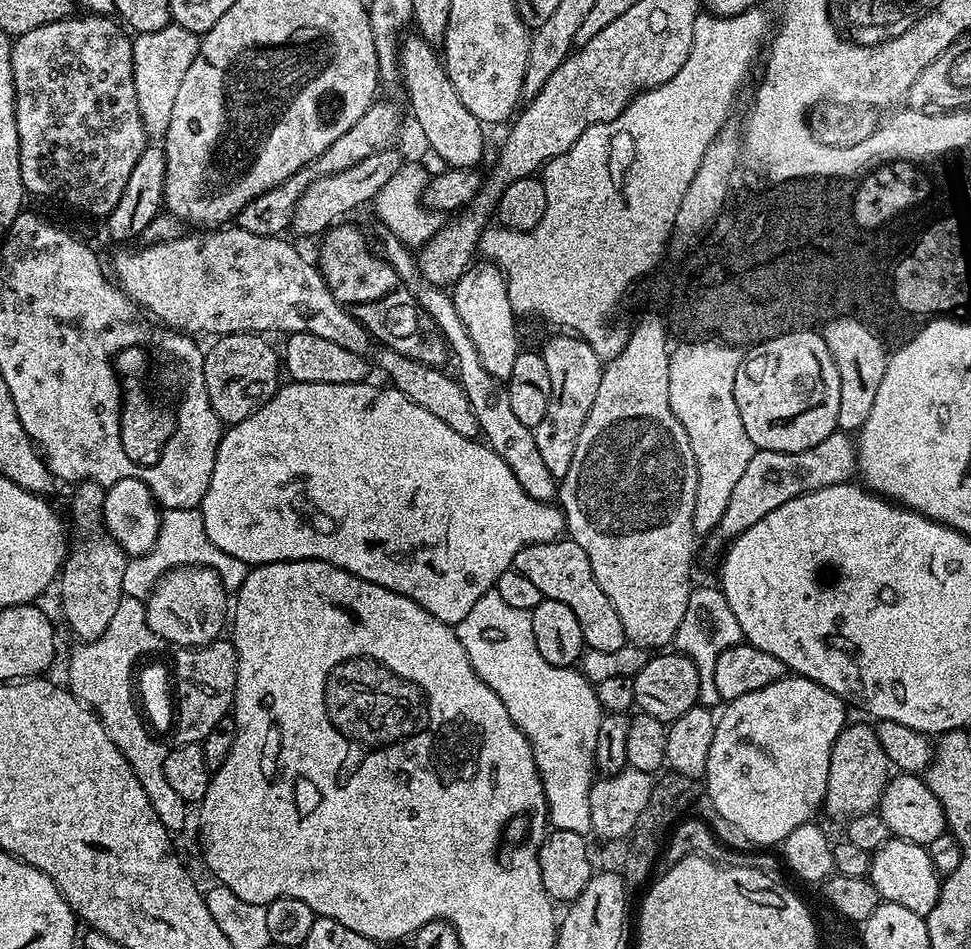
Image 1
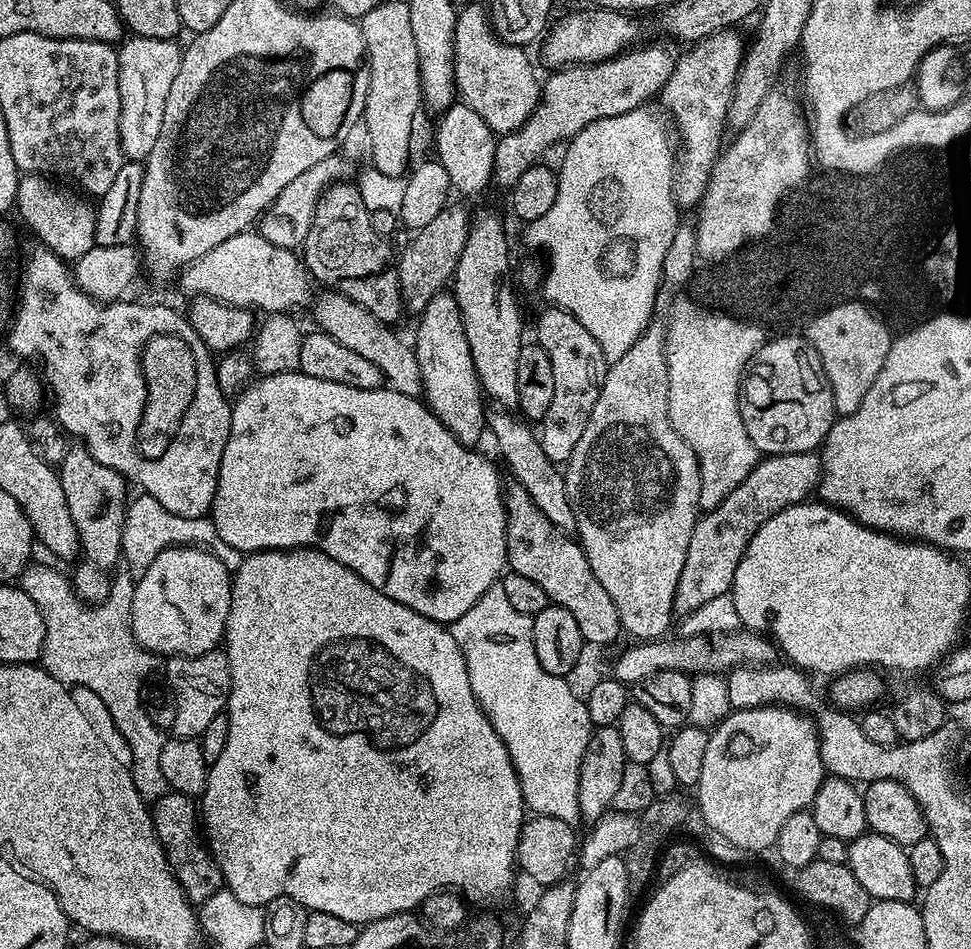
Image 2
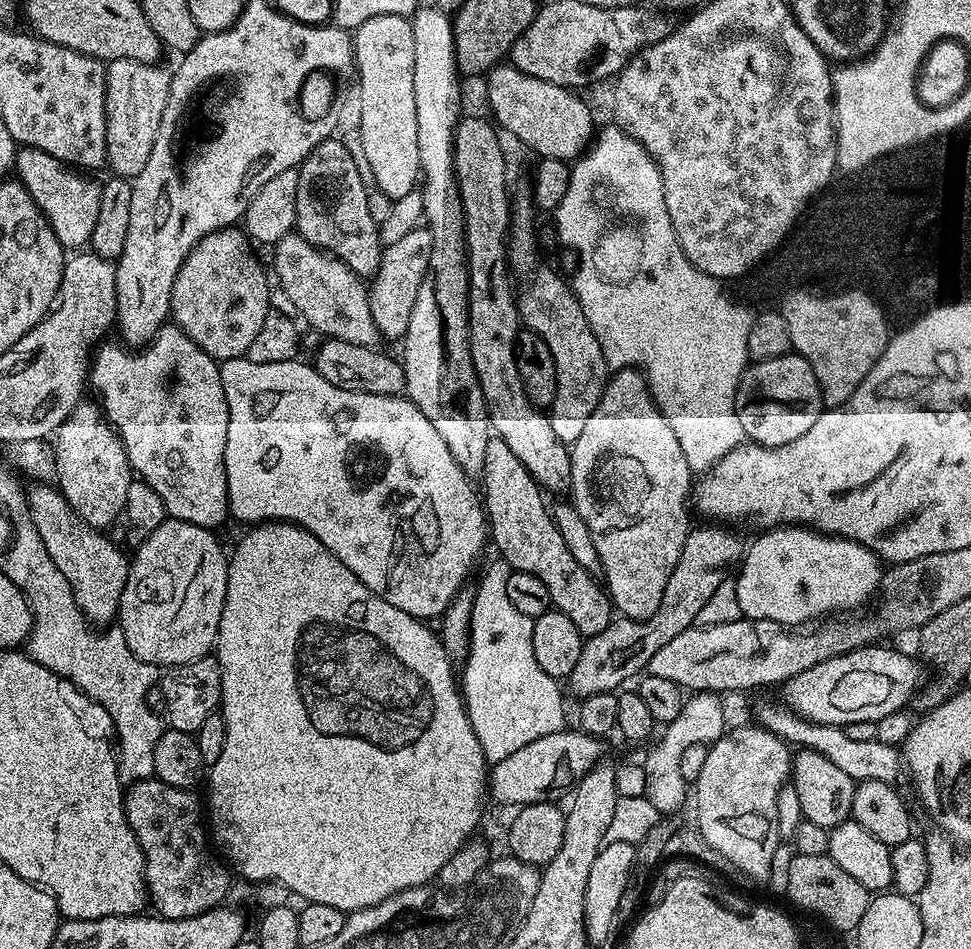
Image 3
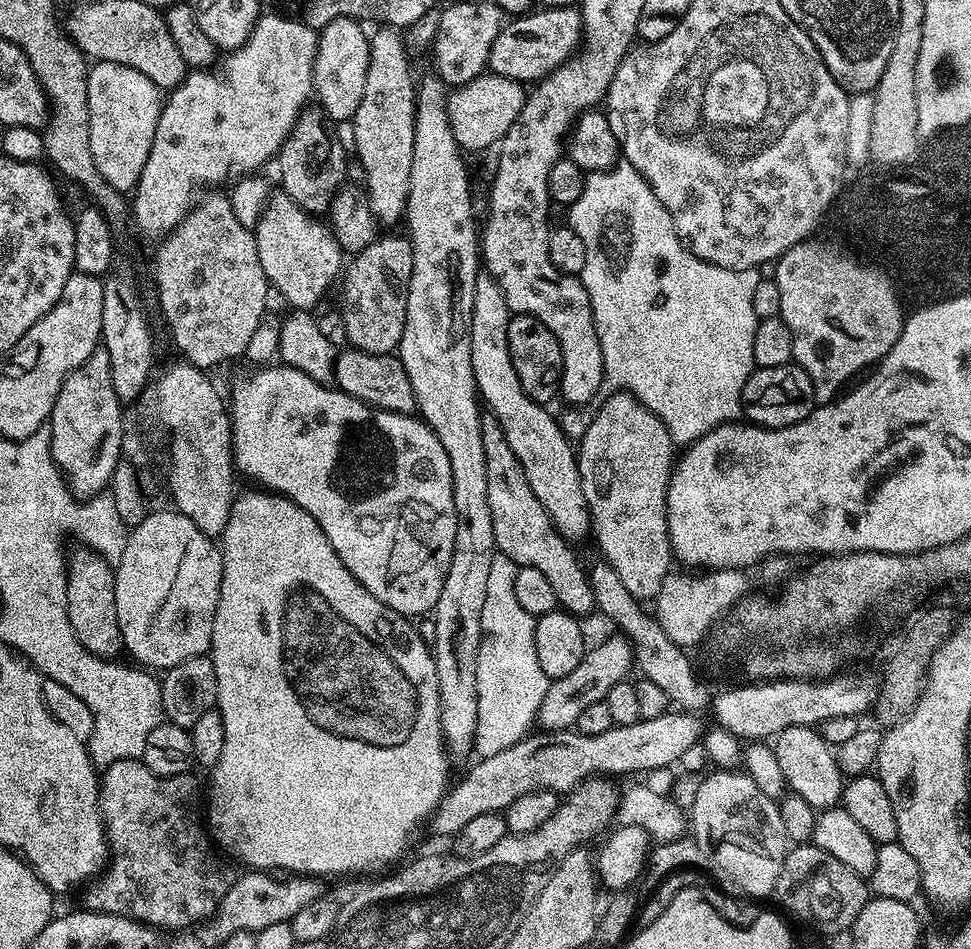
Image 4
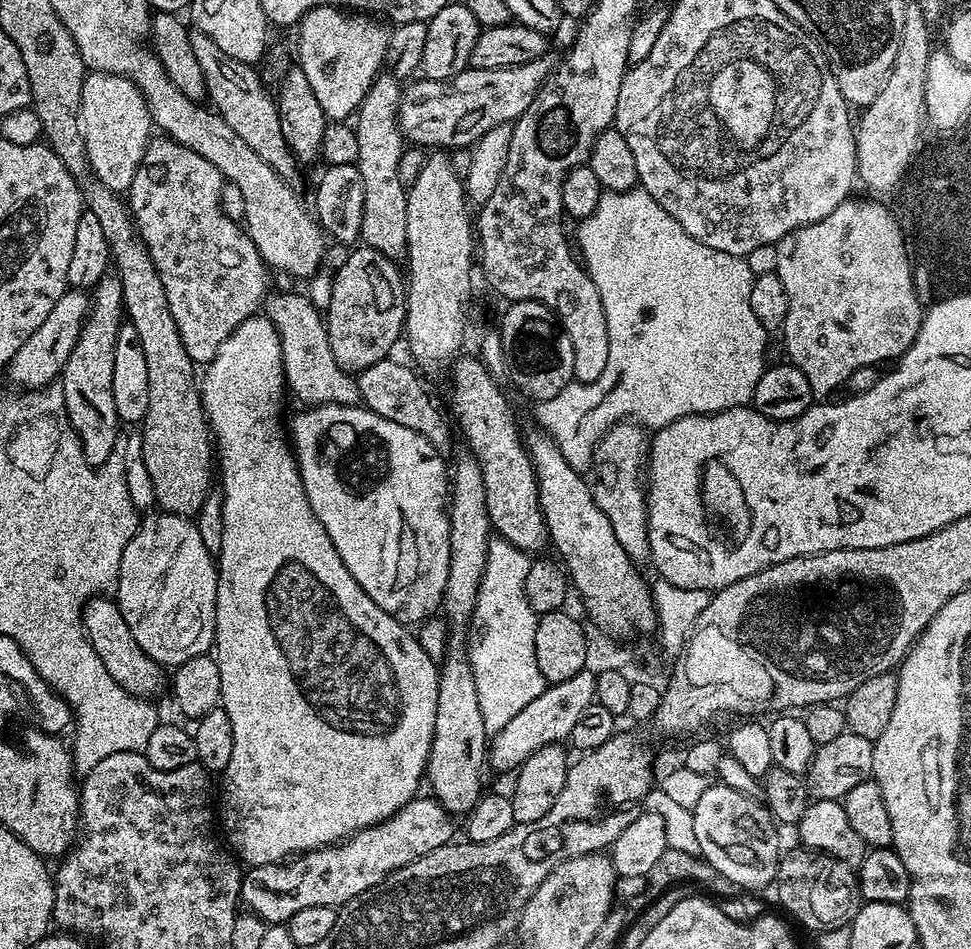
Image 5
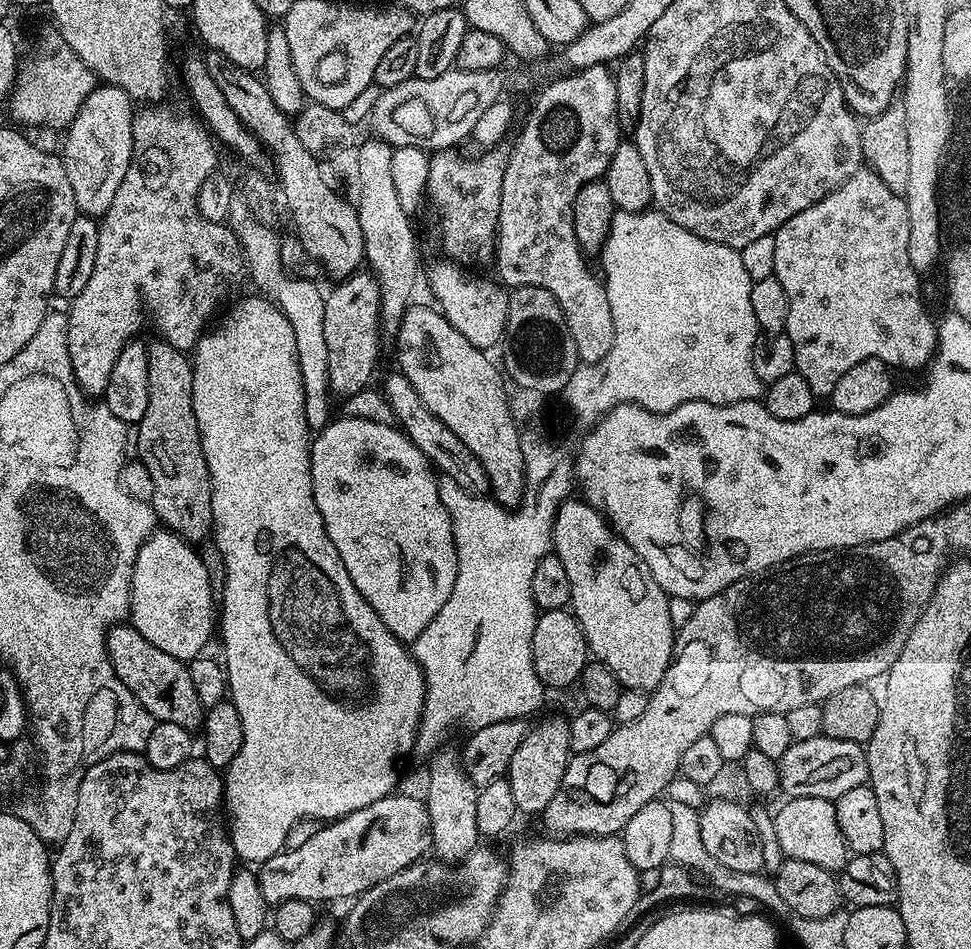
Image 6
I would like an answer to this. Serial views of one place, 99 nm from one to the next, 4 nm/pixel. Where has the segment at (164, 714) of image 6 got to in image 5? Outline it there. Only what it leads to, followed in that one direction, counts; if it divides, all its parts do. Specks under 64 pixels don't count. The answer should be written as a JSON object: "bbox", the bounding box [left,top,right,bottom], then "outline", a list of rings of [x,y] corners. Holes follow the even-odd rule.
{"bbox":[84,594,165,698],"outline":[[[101,594],[84,603],[84,635],[88,637],[94,654],[98,654],[102,666],[106,666],[106,674],[110,674],[110,678],[114,678],[114,682],[118,682],[118,686],[122,686],[129,694],[156,698],[152,696],[158,695],[163,688],[165,691],[165,669],[138,646],[133,634],[130,634],[130,628],[123,621],[122,611],[115,599]]]}

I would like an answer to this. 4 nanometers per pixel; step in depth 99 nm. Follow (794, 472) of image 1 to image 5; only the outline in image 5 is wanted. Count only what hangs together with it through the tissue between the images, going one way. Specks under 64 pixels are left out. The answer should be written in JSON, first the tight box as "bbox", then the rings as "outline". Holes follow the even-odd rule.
{"bbox":[486,672,596,773],"outline":[[[579,672],[574,678],[566,678],[566,682],[548,684],[534,698],[534,702],[527,704],[523,710],[518,710],[510,722],[502,730],[491,733],[490,743],[486,749],[486,760],[496,772],[515,773],[534,750],[547,744],[559,744],[567,741],[572,735],[578,717],[584,713],[586,706],[594,703],[596,698],[596,674],[592,672]]]}

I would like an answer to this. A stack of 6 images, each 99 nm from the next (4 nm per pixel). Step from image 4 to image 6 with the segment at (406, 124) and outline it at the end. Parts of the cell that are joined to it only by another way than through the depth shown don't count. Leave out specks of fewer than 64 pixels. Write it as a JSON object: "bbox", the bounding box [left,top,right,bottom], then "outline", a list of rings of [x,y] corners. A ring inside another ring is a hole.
{"bbox":[354,138,422,338],"outline":[[[368,138],[355,149],[356,184],[360,193],[354,197],[358,222],[362,222],[362,238],[364,239],[364,258],[367,267],[374,273],[380,287],[380,335],[384,338],[395,338],[402,326],[402,318],[409,304],[413,303],[416,283],[422,280],[422,264],[420,268],[420,244],[416,241],[416,232],[412,229],[413,217],[398,202],[398,190],[394,186],[391,159],[393,147],[384,140]]]}

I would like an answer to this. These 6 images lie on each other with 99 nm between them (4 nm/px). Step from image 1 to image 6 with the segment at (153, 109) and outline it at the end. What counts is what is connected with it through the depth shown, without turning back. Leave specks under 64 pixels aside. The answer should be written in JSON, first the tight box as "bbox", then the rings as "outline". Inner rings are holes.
{"bbox":[62,83,134,218],"outline":[[[101,83],[88,95],[74,122],[68,125],[62,159],[66,178],[70,178],[70,190],[74,190],[74,202],[83,215],[99,218],[106,210],[110,210],[110,202],[114,202],[114,194],[118,194],[118,186],[122,186],[122,178],[126,178],[126,170],[130,170],[130,158],[134,150],[133,115],[134,102],[126,90],[113,84]]]}

